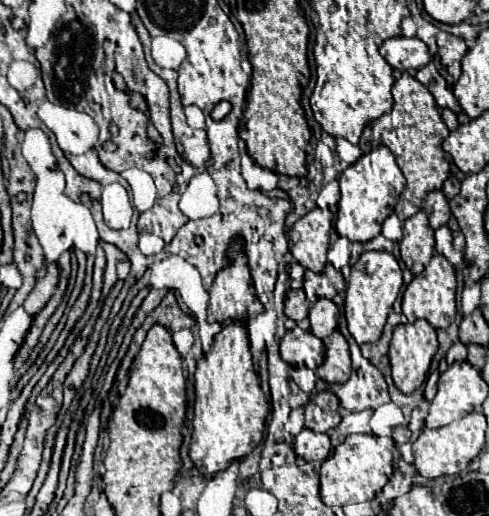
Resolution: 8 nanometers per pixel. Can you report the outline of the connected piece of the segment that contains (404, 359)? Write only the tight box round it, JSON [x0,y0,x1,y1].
[388,319,438,393]

